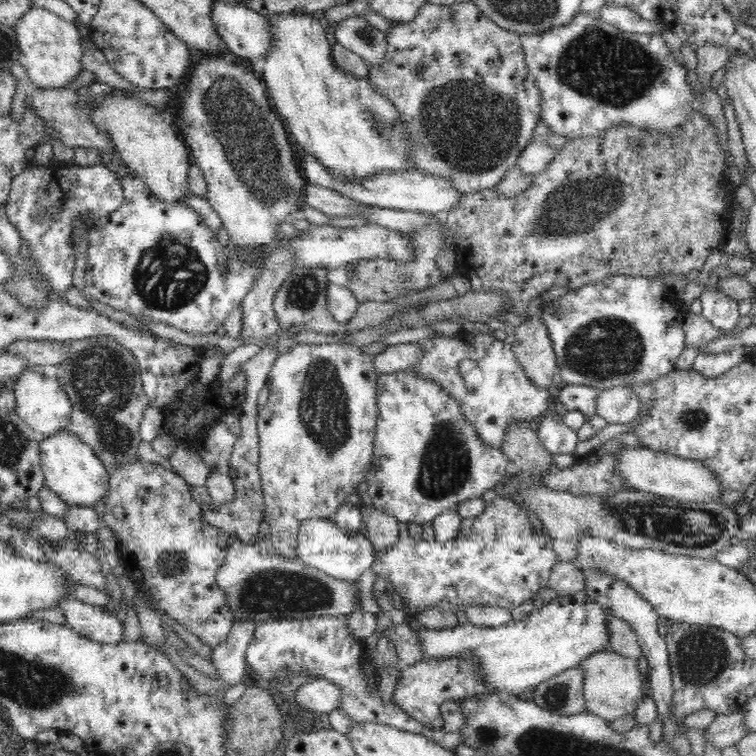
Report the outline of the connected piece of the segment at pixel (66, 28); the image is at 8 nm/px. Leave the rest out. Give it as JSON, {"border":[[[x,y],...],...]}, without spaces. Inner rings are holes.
{"border":[[[32,4],[16,20],[12,29],[14,29],[14,37],[18,43],[18,63],[26,69],[30,81],[36,87],[63,88],[68,82],[75,80],[82,71],[80,67],[80,58],[82,58],[80,39],[82,36],[74,27],[74,23],[64,20],[50,10]]]}

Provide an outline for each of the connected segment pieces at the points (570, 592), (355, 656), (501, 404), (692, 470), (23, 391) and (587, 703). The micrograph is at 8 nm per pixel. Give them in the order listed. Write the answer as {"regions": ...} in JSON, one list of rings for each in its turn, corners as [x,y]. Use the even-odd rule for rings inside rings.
{"regions":[[[[558,561],[552,570],[549,588],[555,590],[559,597],[574,596],[586,590],[586,576],[570,561]]],[[[314,615],[308,618],[282,618],[282,620],[268,620],[262,626],[255,629],[254,637],[247,649],[246,656],[249,671],[264,678],[284,678],[282,670],[294,672],[315,672],[322,679],[327,678],[333,684],[337,684],[343,692],[342,706],[340,710],[346,712],[352,720],[358,723],[376,723],[397,728],[404,732],[413,732],[425,736],[445,749],[456,748],[464,741],[460,739],[460,728],[464,724],[462,710],[458,704],[446,700],[440,708],[440,716],[443,725],[432,728],[406,715],[399,710],[394,702],[384,704],[378,693],[371,694],[364,675],[362,666],[368,663],[368,657],[364,653],[364,643],[355,640],[351,631],[346,627],[344,615]]],[[[465,328],[452,337],[427,338],[421,342],[425,346],[425,357],[412,370],[416,370],[415,372],[424,378],[437,382],[441,388],[449,392],[450,396],[460,403],[464,416],[474,425],[475,431],[486,444],[500,449],[506,428],[512,420],[527,420],[535,424],[542,414],[552,409],[550,393],[534,386],[526,377],[516,355],[512,352],[510,336],[500,339],[492,333],[476,334],[470,328]],[[466,358],[474,360],[484,374],[482,392],[474,392],[474,398],[464,387],[464,379],[460,374],[460,362]]],[[[624,447],[610,455],[614,457],[616,473],[632,490],[649,492],[680,502],[718,502],[722,494],[720,483],[716,481],[712,471],[694,460],[681,459],[644,447]]],[[[26,368],[16,376],[12,386],[16,401],[16,414],[34,429],[34,432],[43,436],[52,436],[54,432],[66,429],[70,424],[72,403],[67,392],[60,387],[57,379],[42,375],[38,370]]],[[[609,649],[590,653],[578,662],[582,669],[583,701],[586,713],[602,717],[611,724],[620,724],[626,716],[634,715],[647,694],[646,678],[638,669],[638,661]]]]}

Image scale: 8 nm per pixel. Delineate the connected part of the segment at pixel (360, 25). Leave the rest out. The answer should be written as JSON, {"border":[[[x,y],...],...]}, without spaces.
{"border":[[[350,17],[337,23],[336,42],[361,56],[367,64],[380,64],[386,54],[384,31],[371,26],[363,17]]]}

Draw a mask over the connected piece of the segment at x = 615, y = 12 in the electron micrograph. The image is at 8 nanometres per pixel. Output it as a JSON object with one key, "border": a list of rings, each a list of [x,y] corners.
{"border":[[[605,4],[600,8],[598,12],[596,12],[596,17],[600,19],[600,21],[604,21],[604,23],[610,23],[614,25],[617,29],[625,33],[638,33],[638,34],[653,34],[658,33],[658,22],[662,21],[655,20],[654,22],[644,20],[638,15],[636,10],[631,9],[630,7],[616,7],[614,5]]]}

